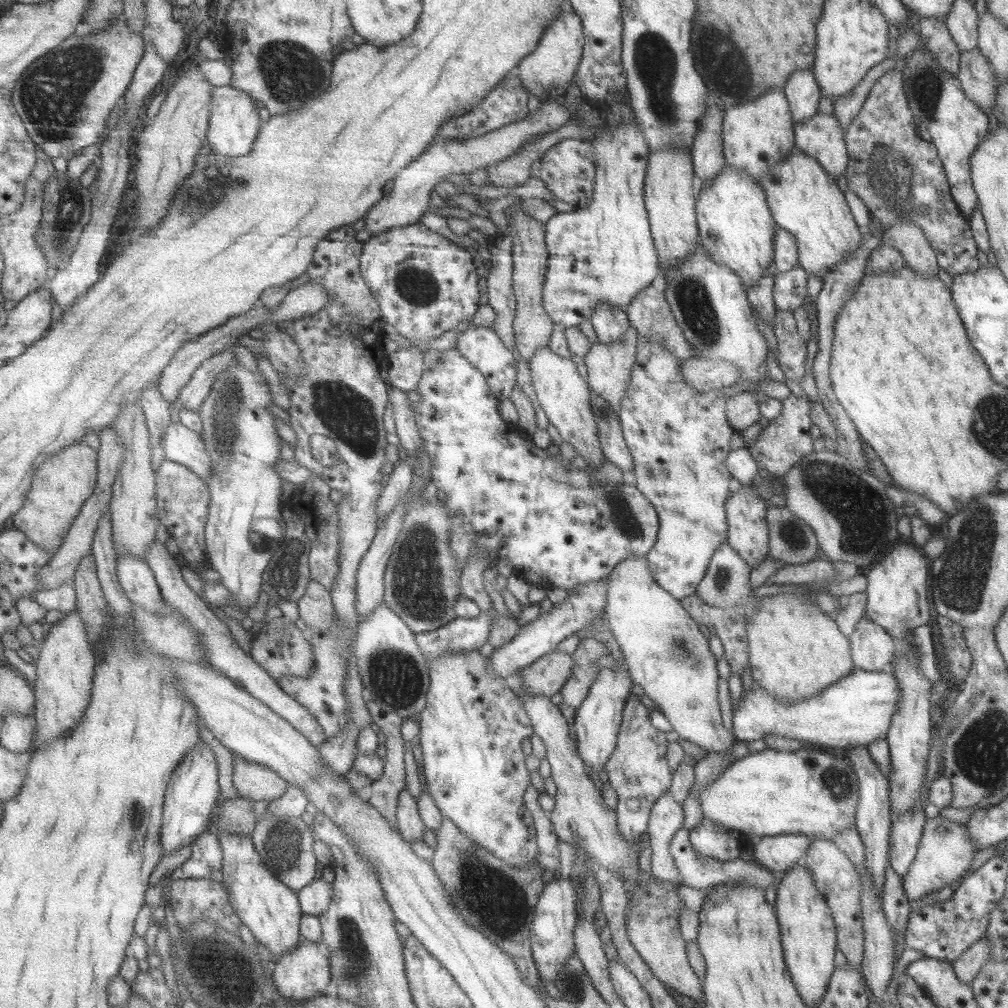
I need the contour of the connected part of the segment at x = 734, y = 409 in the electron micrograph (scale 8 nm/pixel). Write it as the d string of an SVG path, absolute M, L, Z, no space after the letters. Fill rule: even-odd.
M742 391L726 401L726 418L737 433L742 434L748 426L756 424L761 418L758 403L753 394Z

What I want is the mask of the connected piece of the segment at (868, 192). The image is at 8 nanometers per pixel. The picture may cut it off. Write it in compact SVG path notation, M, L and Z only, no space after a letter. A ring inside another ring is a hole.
M898 69L889 70L874 83L858 116L849 124L846 132L845 143L849 156L845 172L847 188L864 202L869 214L882 224L880 228L890 228L901 220L911 220L917 224L936 251L939 268L951 276L976 272L981 266L976 257L978 249L971 226L954 202L935 144L924 140L918 134L917 125L918 121L910 110L904 92L903 72Z

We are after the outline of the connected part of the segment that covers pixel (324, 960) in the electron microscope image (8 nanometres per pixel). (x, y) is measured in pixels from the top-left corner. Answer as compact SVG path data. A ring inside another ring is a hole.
M304 936L303 943L294 952L280 957L273 976L279 993L289 1000L316 999L325 996L328 986L333 982L331 957L323 944L307 940Z

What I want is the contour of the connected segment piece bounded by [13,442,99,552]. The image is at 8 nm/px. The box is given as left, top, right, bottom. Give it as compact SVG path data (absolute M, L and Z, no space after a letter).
M86 442L61 450L38 469L26 506L14 517L13 526L26 532L40 548L57 552L98 486L99 450L94 450Z

